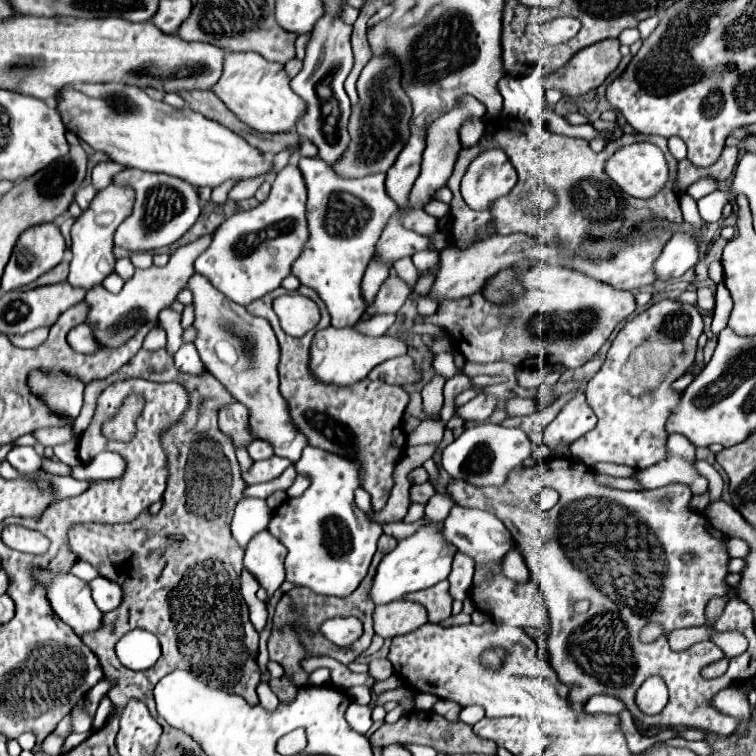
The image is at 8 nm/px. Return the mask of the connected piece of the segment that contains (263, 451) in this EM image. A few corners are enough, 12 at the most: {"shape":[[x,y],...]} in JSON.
{"shape":[[253,440],[247,450],[253,460],[273,456],[273,446],[265,440]]}

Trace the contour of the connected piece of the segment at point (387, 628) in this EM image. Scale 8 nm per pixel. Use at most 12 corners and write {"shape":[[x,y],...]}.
{"shape":[[395,600],[375,606],[381,638],[409,634],[427,622],[421,604]]}

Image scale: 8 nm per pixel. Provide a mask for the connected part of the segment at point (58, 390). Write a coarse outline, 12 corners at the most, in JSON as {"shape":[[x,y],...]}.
{"shape":[[31,372],[31,390],[53,412],[77,418],[81,380]]}

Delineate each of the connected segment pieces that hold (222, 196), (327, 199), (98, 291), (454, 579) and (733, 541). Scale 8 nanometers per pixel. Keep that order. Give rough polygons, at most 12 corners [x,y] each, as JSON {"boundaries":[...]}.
{"boundaries":[[[227,180],[213,188],[213,202],[223,204],[239,180]],[[301,158],[309,238],[291,274],[333,328],[367,308],[361,278],[397,204],[385,174]],[[211,234],[177,248],[167,266],[135,270],[119,294],[85,296],[101,346],[125,344],[175,302]],[[455,554],[449,574],[453,600],[465,600],[473,580],[473,560]],[[737,538],[727,540],[731,558],[747,556],[747,544]]]}

